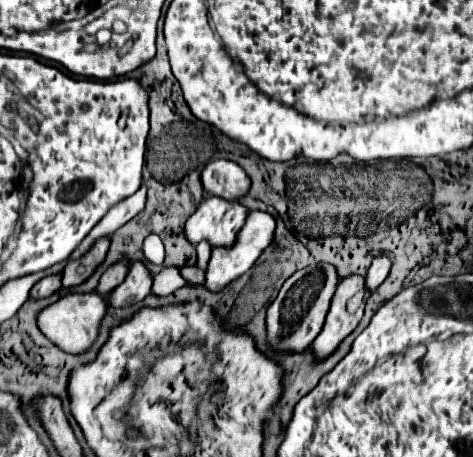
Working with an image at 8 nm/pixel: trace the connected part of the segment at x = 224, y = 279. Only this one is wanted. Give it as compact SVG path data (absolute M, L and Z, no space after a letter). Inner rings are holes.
M259 210L251 212L251 216L247 216L247 224L243 226L243 232L239 232L239 244L235 244L235 248L213 248L209 268L205 274L205 288L211 292L221 292L227 284L243 276L257 262L263 250L275 242L275 226L277 222L271 214Z

